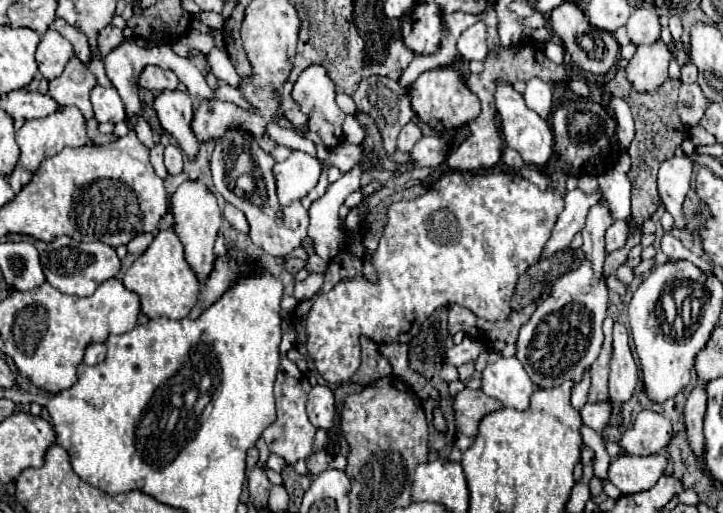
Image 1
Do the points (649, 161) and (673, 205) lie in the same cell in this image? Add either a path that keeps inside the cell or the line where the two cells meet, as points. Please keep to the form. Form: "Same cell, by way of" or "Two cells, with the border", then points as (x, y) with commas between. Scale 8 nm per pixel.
Two cells, with the border (661, 204), (657, 180), (659, 168), (660, 165), (663, 164), (663, 162), (665, 162), (665, 160), (668, 160), (672, 155), (675, 154)

